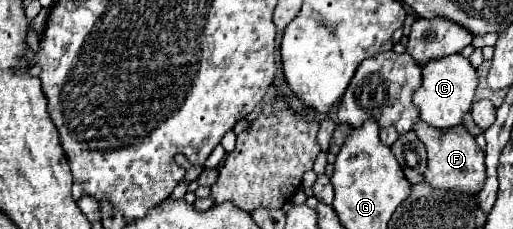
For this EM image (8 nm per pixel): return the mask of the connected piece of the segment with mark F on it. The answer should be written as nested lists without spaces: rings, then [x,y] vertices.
[[[418,121],[414,123],[414,131],[428,151],[428,167],[424,173],[424,181],[432,189],[476,195],[484,187],[484,181],[486,181],[484,151],[478,149],[474,137],[464,127],[454,127],[454,131],[438,131],[436,127],[430,127],[428,123]]]

